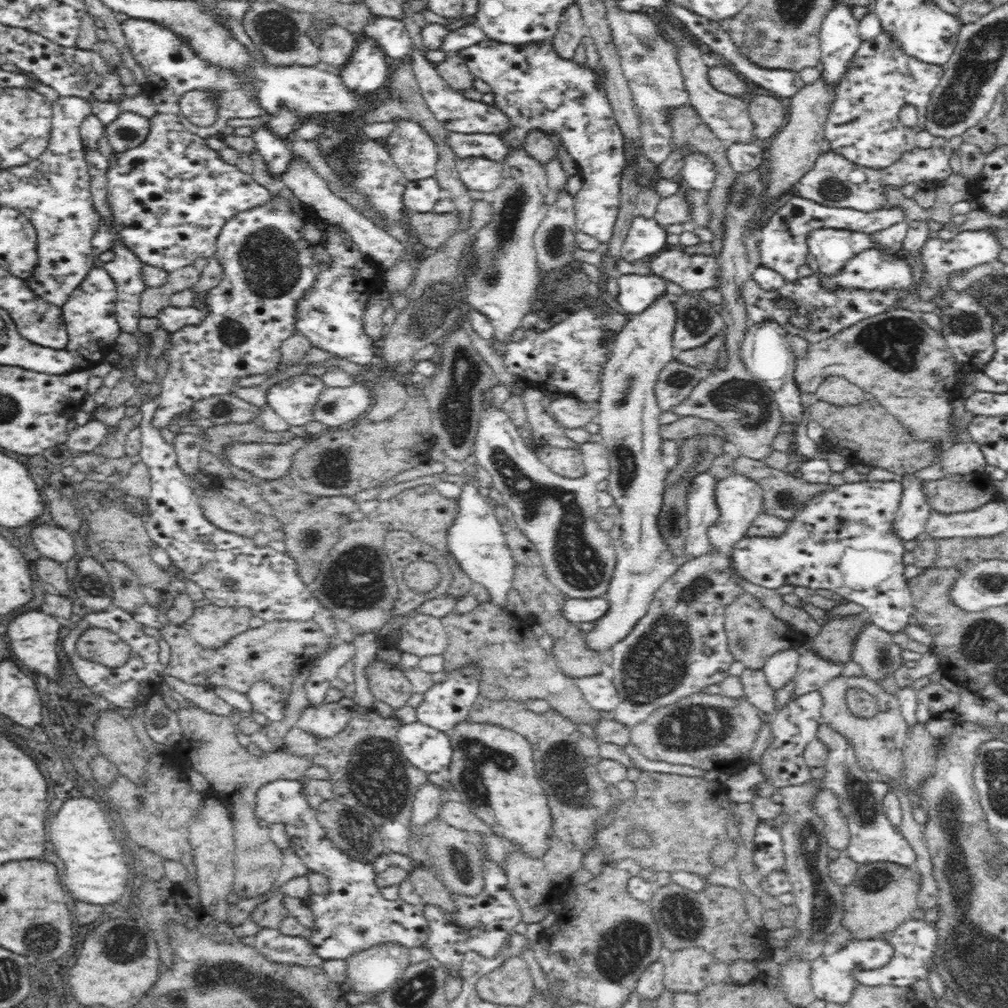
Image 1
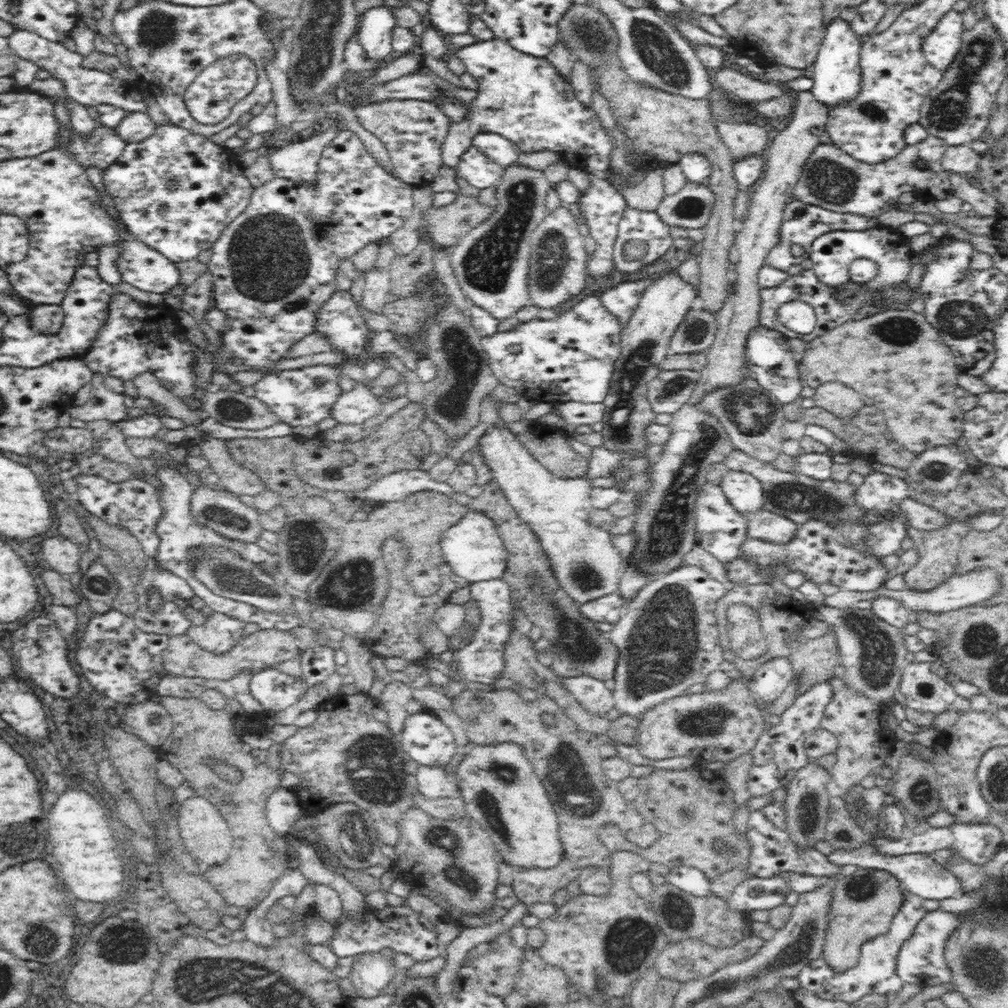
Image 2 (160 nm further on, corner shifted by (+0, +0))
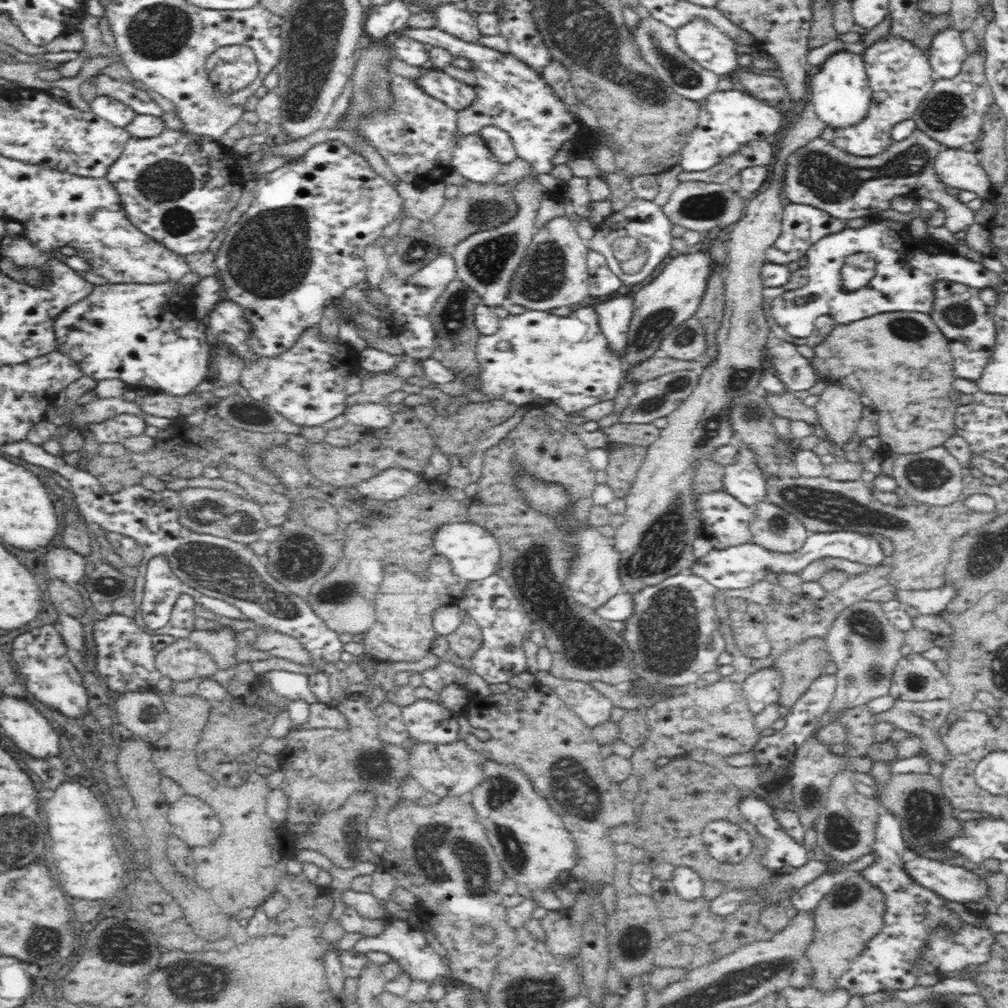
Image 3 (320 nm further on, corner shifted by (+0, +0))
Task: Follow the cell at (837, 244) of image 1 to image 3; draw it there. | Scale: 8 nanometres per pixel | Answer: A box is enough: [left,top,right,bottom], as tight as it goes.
[767,219,1000,338]

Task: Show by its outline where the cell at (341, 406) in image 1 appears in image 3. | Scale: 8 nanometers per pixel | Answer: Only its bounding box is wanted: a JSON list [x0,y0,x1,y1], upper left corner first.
[344,402,393,428]

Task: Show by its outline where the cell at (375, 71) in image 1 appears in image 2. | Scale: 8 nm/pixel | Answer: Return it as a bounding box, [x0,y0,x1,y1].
[355,6,397,62]

